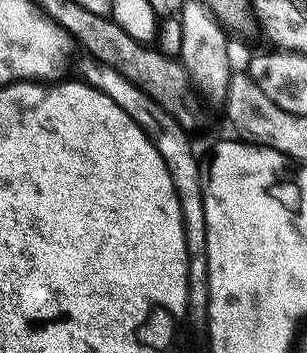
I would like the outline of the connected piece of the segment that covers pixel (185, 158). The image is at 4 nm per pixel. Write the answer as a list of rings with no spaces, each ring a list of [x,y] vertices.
[[[92,57],[85,58],[83,63],[82,82],[91,87],[96,87],[101,93],[105,93],[147,135],[154,138],[157,153],[161,153],[161,161],[165,161],[165,169],[169,169],[169,177],[173,177],[173,189],[177,189],[177,201],[181,205],[183,224],[185,225],[185,241],[187,242],[187,264],[189,265],[189,293],[187,294],[187,306],[190,318],[204,320],[207,316],[207,302],[209,301],[209,281],[207,280],[207,226],[205,225],[205,205],[203,204],[203,180],[201,163],[195,160],[195,151],[191,148],[192,136],[182,127],[172,115],[153,97],[149,97],[133,81],[129,81],[117,71],[105,63],[100,63]]]

